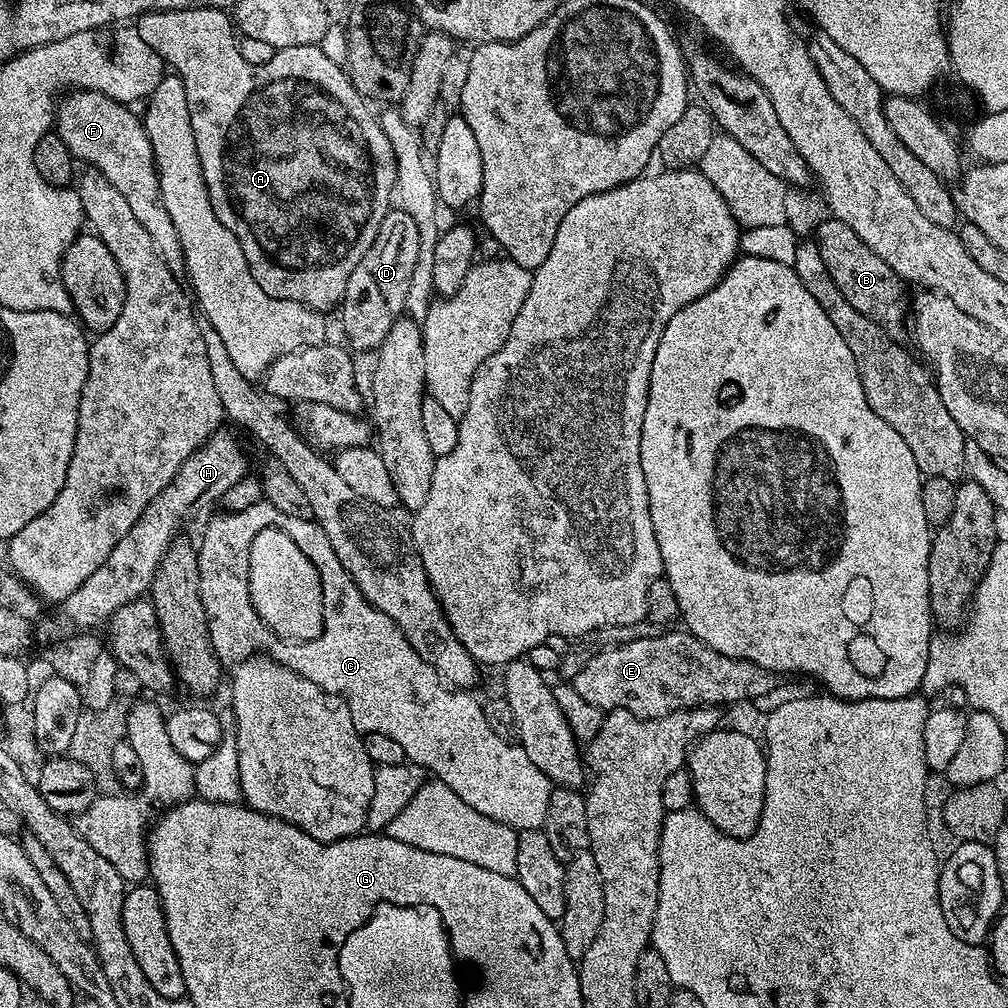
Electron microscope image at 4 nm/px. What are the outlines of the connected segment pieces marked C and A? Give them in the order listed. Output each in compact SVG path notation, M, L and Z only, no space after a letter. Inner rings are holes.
M261 502L246 508L246 510L238 510L237 512L225 511L224 516L216 516L204 528L204 541L198 544L198 578L200 579L200 598L202 606L206 612L208 619L208 637L212 643L214 654L220 659L221 665L235 666L242 661L260 653L267 654L272 659L277 660L282 666L286 666L290 670L294 670L298 674L302 674L302 678L310 678L310 682L314 682L314 686L318 686L327 692L333 692L334 695L345 701L350 710L350 714L354 718L354 726L362 734L367 732L377 732L378 734L386 734L389 738L402 746L407 759L413 764L420 764L426 768L435 779L442 781L446 786L450 786L450 790L454 790L454 794L458 794L458 798L462 798L462 802L466 802L466 806L474 806L474 810L478 810L478 814L486 814L490 818L494 818L494 822L502 822L506 826L515 828L517 833L525 832L531 828L543 829L544 819L546 818L546 806L550 806L550 794L553 790L553 783L546 778L546 774L542 774L542 770L538 770L538 766L534 766L534 762L530 762L530 758L526 758L526 750L521 748L519 743L510 743L498 738L497 734L490 728L486 722L486 714L482 707L481 701L476 701L471 691L457 690L447 683L441 681L440 676L436 673L436 667L429 660L424 659L418 654L418 650L414 650L414 646L410 646L410 642L402 634L402 630L390 618L386 618L386 614L382 614L382 610L378 610L368 601L358 590L358 586L350 578L350 574L342 566L342 562L338 562L338 554L334 554L334 546L330 546L330 538L326 538L326 534L320 528L320 525L312 520L303 520L302 518L290 518L290 514L282 514L282 510L278 510L273 504ZM264 524L281 524L283 527L289 527L289 532L299 541L300 547L304 548L311 556L312 561L317 567L318 574L324 582L325 595L328 596L328 618L326 621L326 631L324 639L320 639L308 647L288 648L282 646L282 642L274 638L271 628L267 627L261 620L255 608L252 606L252 599L248 594L248 563L250 562L250 554L248 550L248 540L255 536L257 529L263 528Z
M237 43L230 50L220 50L220 72L212 72L210 76L204 76L204 88L196 88L196 125L193 126L193 134L196 139L198 160L201 163L202 178L205 179L206 190L209 192L210 206L214 210L214 214L218 218L218 222L222 222L222 226L226 226L226 230L230 230L230 234L234 234L240 243L242 254L246 254L246 262L250 266L250 274L254 278L254 282L258 282L258 286L262 286L262 290L266 290L266 294L270 294L275 300L289 300L290 302L298 302L307 308L313 308L321 314L328 314L332 307L334 309L341 303L343 296L346 294L346 282L349 281L350 274L354 271L354 266L358 265L362 256L369 250L371 243L374 242L375 235L378 234L378 226L382 223L382 218L390 209L390 203L394 196L396 186L396 159L392 153L390 142L386 138L386 134L380 128L380 121L374 115L369 105L366 103L360 91L353 86L348 78L348 73L343 67L334 62L330 62L330 58L326 58L326 54L322 54L319 44L311 44L310 46L290 46L289 48L281 48L276 51L274 58L265 65L251 65L240 59L240 45Z

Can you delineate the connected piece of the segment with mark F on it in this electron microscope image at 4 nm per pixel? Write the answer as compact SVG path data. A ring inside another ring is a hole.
M72 90L59 101L54 113L54 132L60 136L69 154L77 161L85 160L88 166L103 174L126 198L134 218L142 222L146 234L154 241L154 250L162 262L178 278L185 275L182 242L178 242L178 230L170 222L166 206L160 195L159 174L155 154L144 121L126 104L119 104L103 90Z

